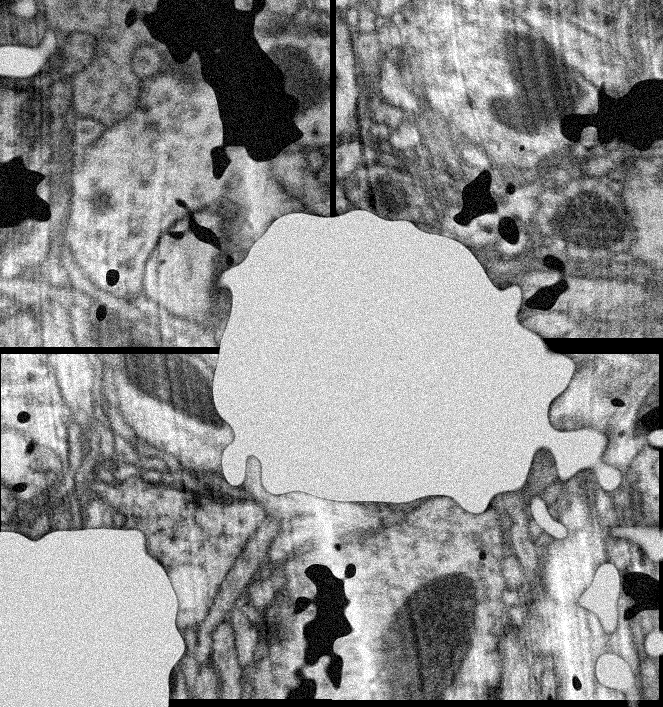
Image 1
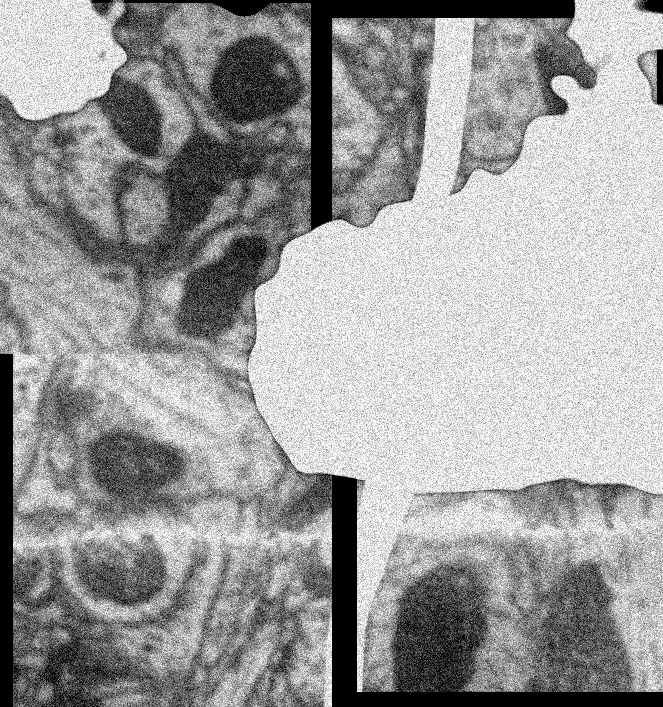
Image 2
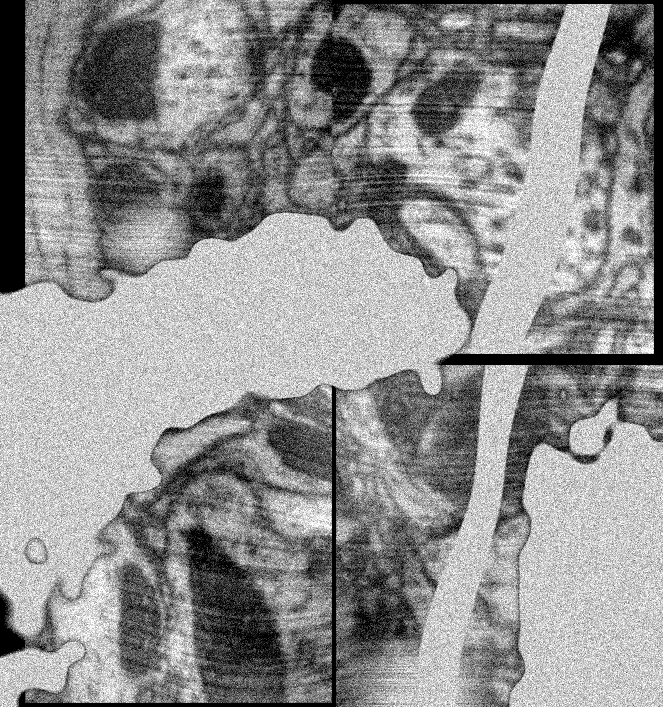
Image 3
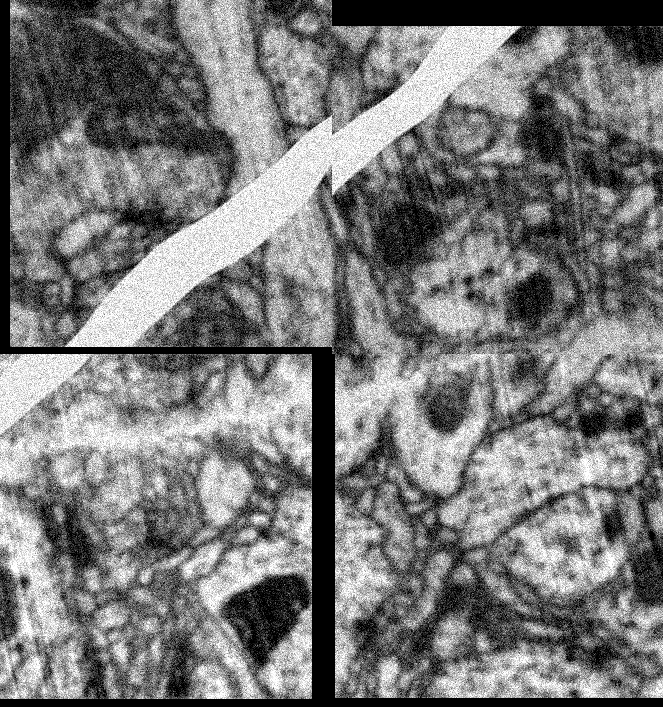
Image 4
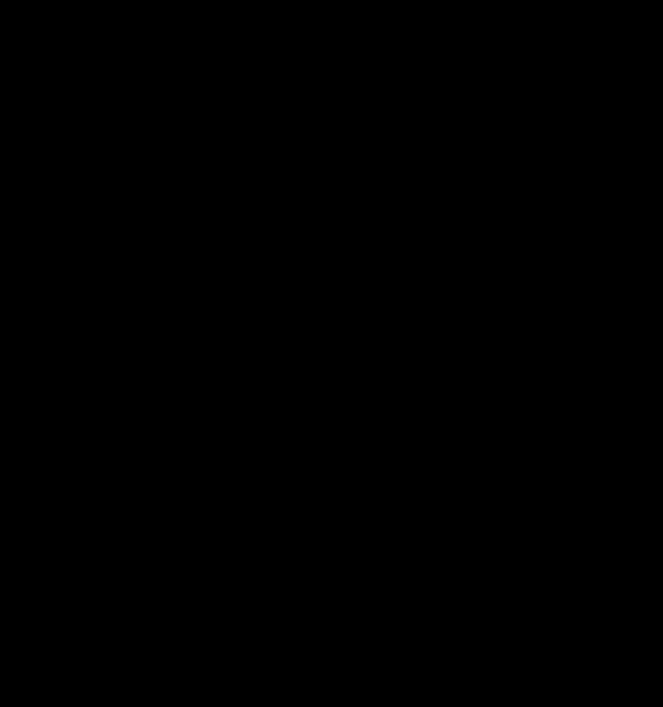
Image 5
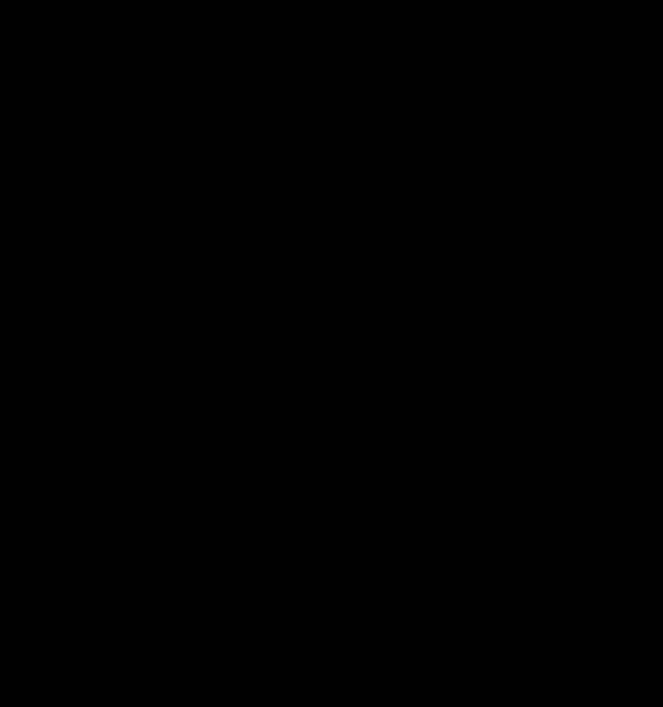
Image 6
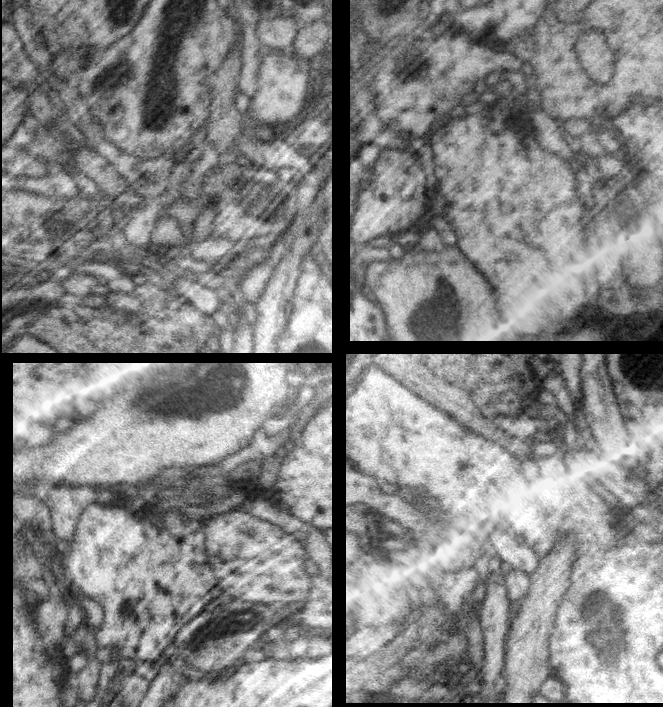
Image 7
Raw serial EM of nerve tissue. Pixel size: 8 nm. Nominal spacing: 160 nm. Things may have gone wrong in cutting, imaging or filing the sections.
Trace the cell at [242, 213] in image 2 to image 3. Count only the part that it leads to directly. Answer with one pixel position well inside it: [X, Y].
[318, 180]

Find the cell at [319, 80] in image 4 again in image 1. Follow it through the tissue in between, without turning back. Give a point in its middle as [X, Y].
[391, 85]

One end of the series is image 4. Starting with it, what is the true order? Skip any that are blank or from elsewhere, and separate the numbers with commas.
4, 7, 1, 3, 2

